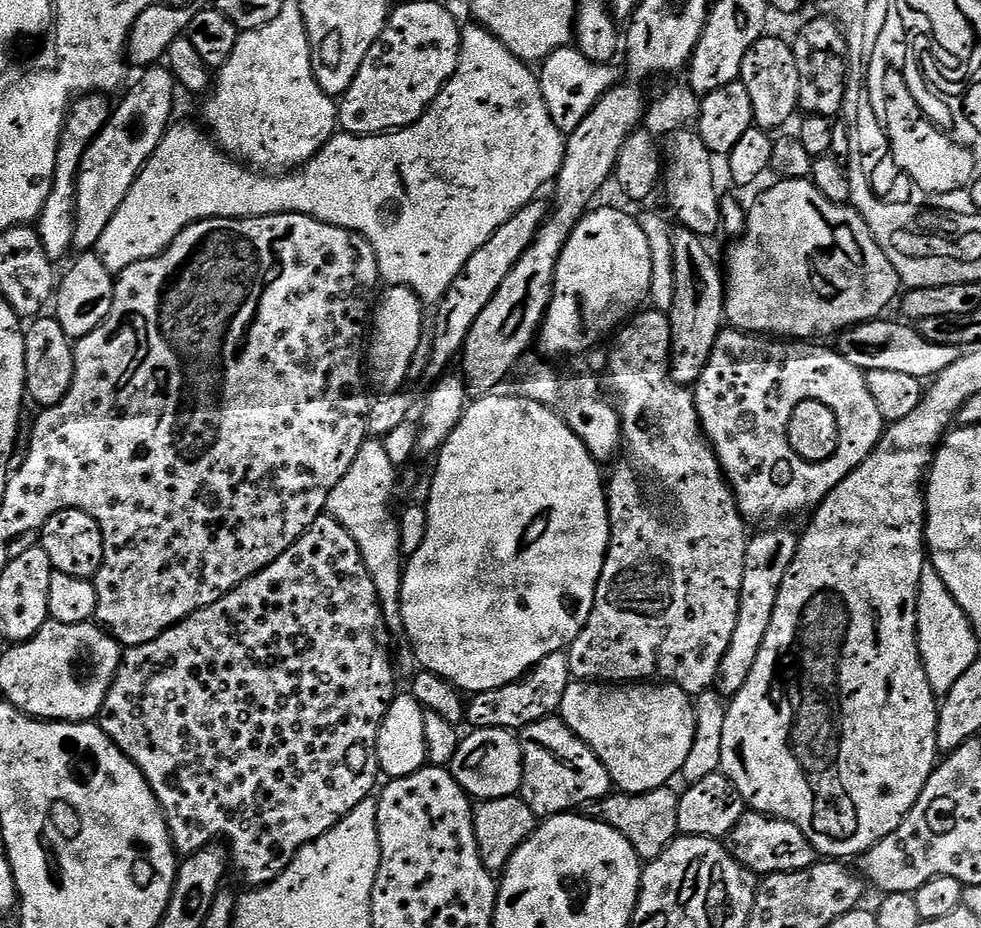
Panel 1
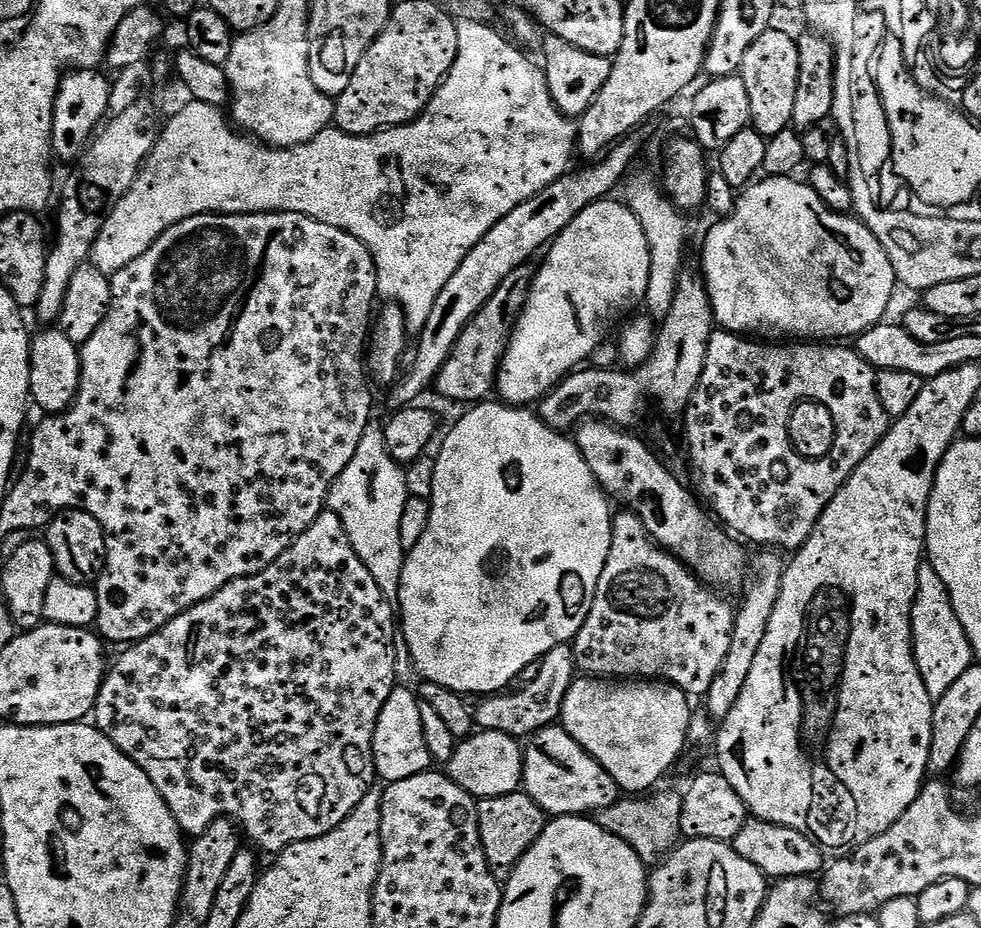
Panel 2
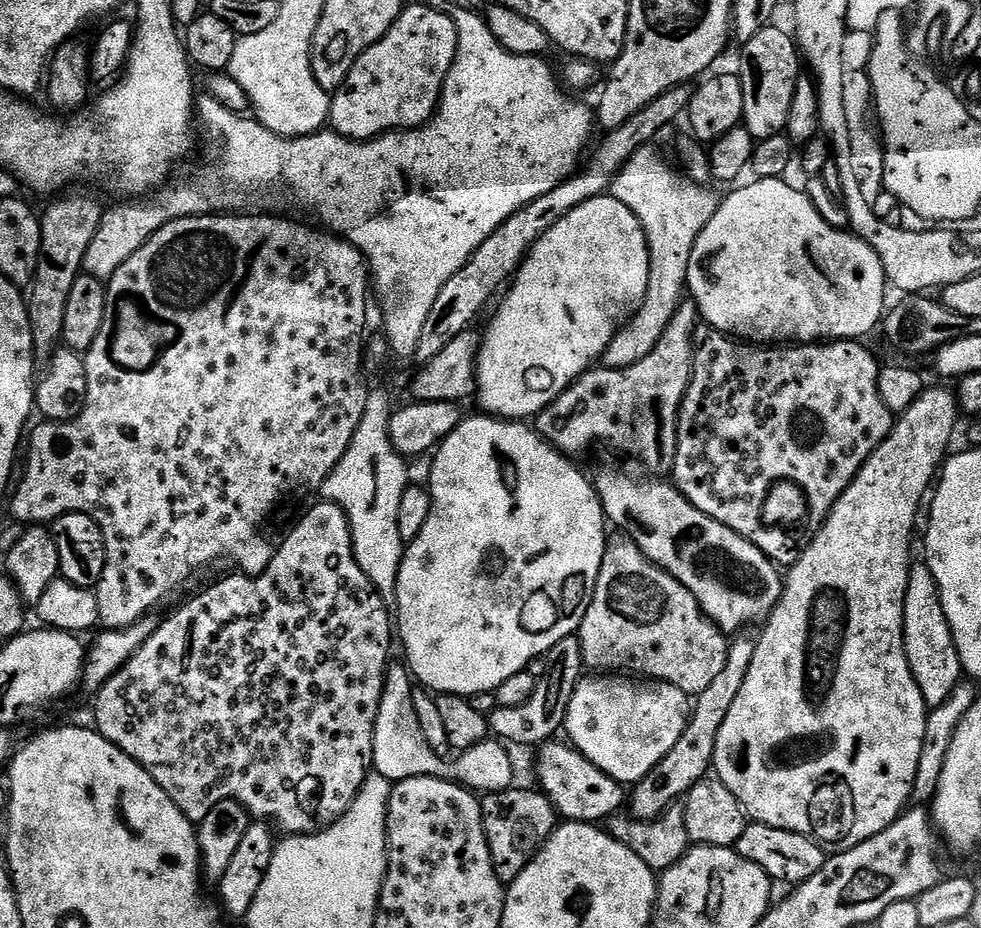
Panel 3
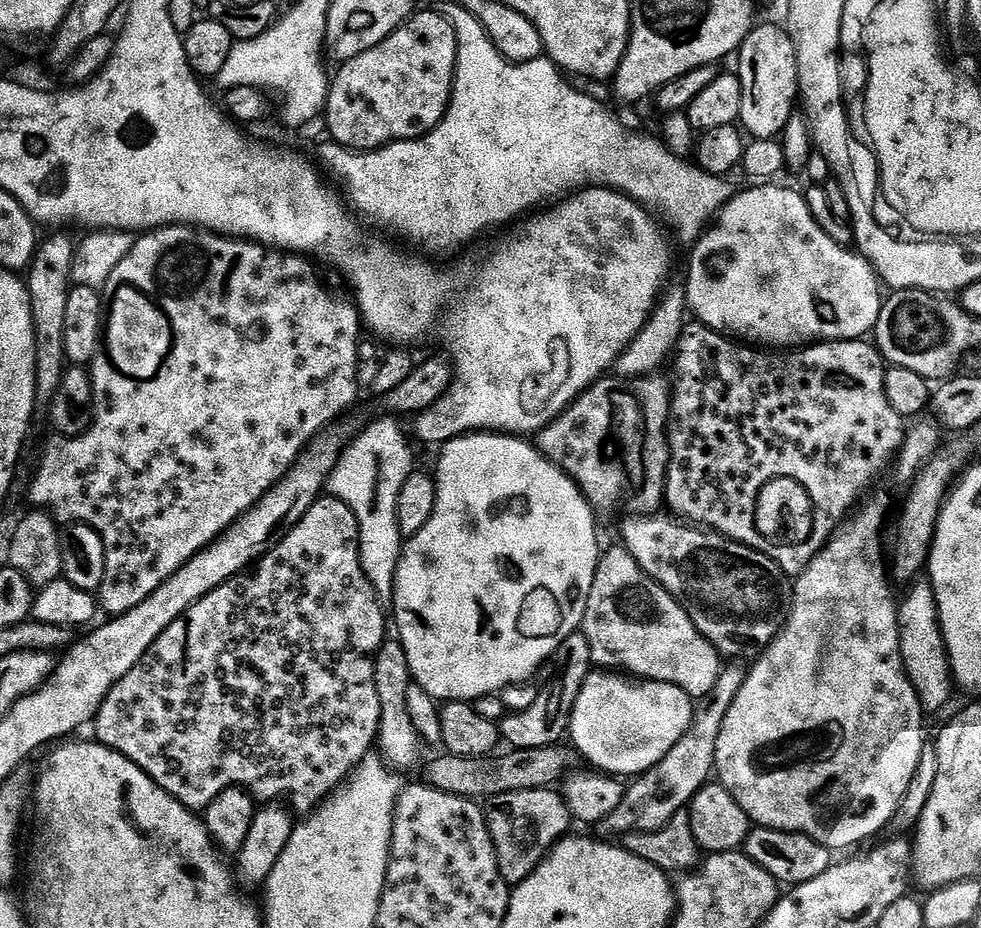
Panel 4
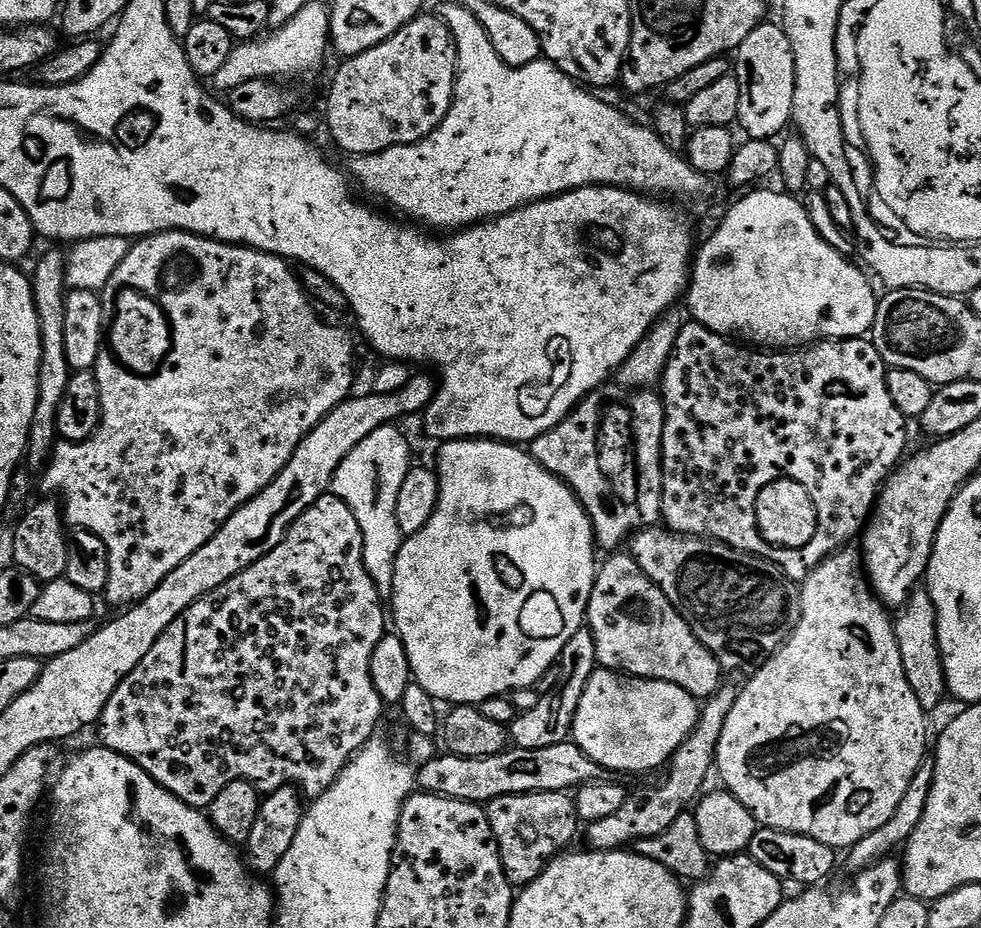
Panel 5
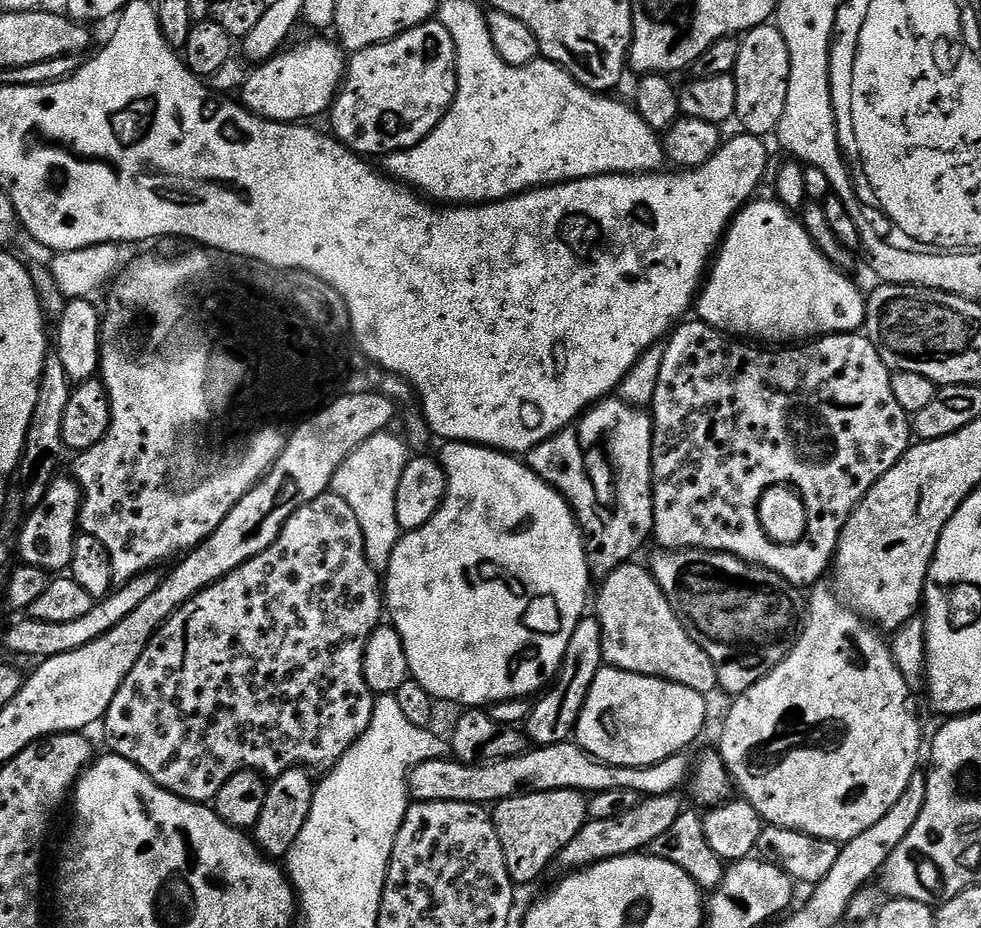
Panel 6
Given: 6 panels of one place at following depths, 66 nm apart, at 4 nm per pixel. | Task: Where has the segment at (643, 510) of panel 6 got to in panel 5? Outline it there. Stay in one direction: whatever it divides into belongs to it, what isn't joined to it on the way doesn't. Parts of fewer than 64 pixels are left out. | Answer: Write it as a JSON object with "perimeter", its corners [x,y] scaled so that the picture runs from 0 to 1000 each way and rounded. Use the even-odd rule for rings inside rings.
{"perimeter":[[[628,416],[610,417],[596,427],[571,457],[541,475],[542,492],[561,511],[582,526],[603,564],[609,592],[628,593],[636,581],[664,569],[674,559],[673,533],[679,525],[673,482],[677,462],[677,433],[665,420],[633,420]]]}

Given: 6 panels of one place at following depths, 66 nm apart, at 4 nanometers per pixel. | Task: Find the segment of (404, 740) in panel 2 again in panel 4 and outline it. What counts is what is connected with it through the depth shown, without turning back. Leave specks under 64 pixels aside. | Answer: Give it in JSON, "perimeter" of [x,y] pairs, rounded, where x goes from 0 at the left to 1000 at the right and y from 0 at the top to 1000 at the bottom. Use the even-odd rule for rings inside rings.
{"perimeter":[[[392,689],[391,695],[384,700],[381,735],[385,739],[387,758],[385,815],[397,829],[412,834],[415,828],[420,828],[427,821],[430,798],[422,787],[422,778],[418,778],[418,765],[414,765],[414,744],[416,738],[421,736],[421,731],[414,713],[414,700],[408,695],[407,689]]]}

